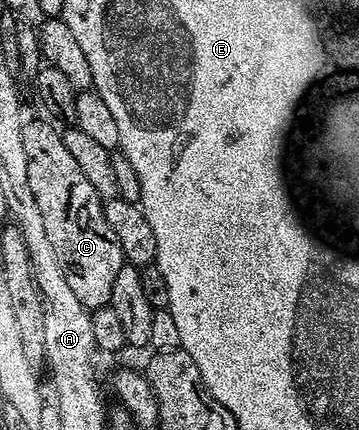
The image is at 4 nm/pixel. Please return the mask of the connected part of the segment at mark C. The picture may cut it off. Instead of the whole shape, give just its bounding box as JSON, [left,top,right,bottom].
[22,119,126,312]

